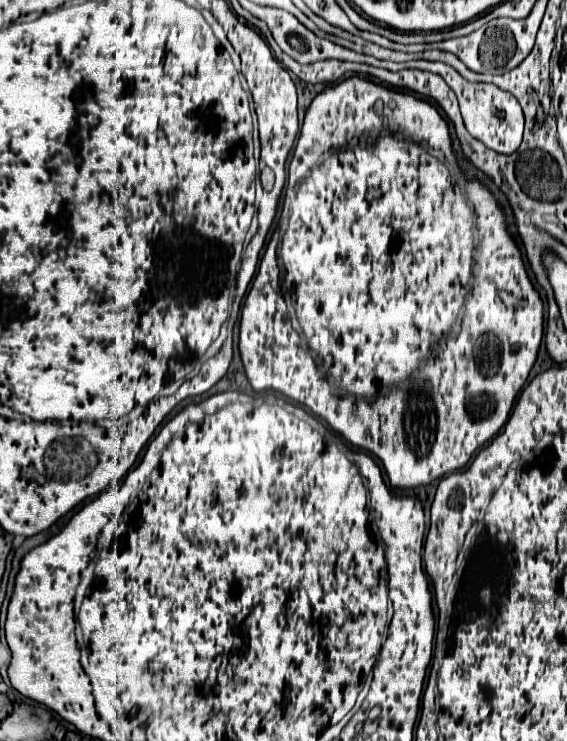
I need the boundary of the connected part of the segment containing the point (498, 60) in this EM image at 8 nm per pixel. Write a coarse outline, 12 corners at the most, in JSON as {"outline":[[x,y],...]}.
{"outline":[[544,13],[494,19],[428,49],[504,75],[532,51]]}

